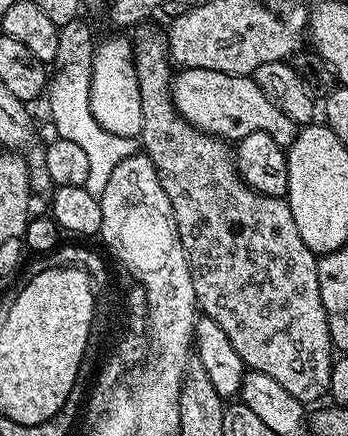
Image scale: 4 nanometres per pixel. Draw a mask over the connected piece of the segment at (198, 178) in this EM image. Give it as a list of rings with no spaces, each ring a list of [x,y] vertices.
[[[143,24],[137,27],[132,34],[136,80],[140,84],[140,108],[144,112],[144,128],[140,135],[140,146],[152,160],[152,164],[156,168],[156,176],[160,176],[160,185],[164,187],[164,192],[168,192],[168,200],[172,200],[172,212],[176,216],[176,228],[192,272],[192,288],[196,292],[199,311],[205,317],[211,318],[224,331],[224,336],[228,336],[228,340],[232,340],[232,348],[236,348],[236,352],[240,352],[240,360],[250,370],[259,370],[268,376],[272,376],[272,380],[277,380],[285,390],[292,392],[292,396],[296,396],[296,400],[300,400],[303,404],[311,404],[310,402],[316,401],[317,398],[323,397],[325,399],[330,389],[332,343],[328,332],[328,320],[324,312],[324,304],[320,300],[320,280],[316,276],[318,258],[304,244],[304,240],[300,240],[300,232],[296,232],[296,220],[292,220],[289,202],[285,198],[264,196],[260,192],[248,188],[248,184],[244,184],[244,180],[238,175],[238,166],[234,163],[233,149],[223,139],[215,138],[212,134],[205,134],[204,131],[188,124],[176,113],[174,104],[170,101],[170,83],[172,81],[170,51],[165,37],[161,33],[158,35],[157,28],[150,25]]]

